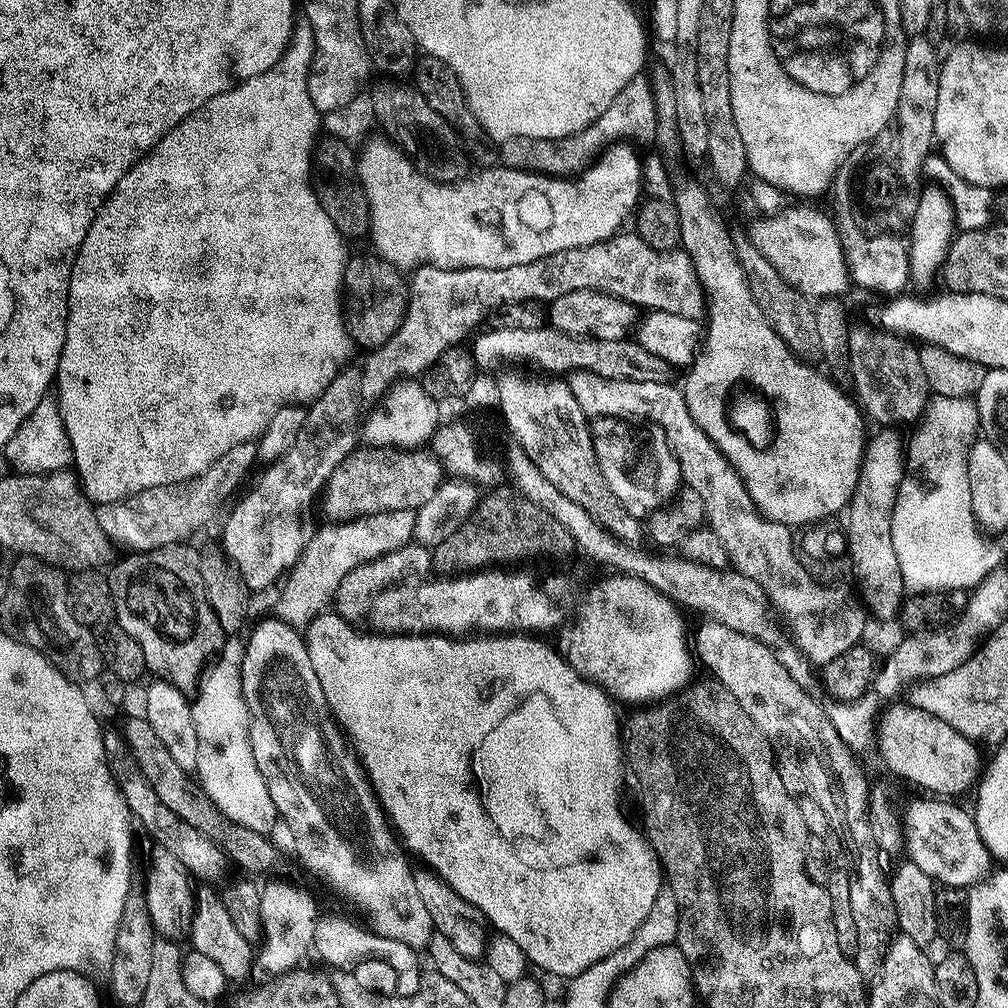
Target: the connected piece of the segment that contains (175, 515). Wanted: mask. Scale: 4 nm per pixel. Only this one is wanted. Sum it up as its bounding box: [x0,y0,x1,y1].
[96,440,258,554]

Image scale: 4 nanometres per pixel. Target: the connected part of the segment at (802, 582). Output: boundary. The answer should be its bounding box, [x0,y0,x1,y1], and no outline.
[570,374,866,666]

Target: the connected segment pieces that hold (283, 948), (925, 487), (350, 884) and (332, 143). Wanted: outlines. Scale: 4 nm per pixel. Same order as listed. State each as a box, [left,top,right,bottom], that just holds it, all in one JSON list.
[[256,880,318,976],[890,395,1004,593],[299,812,434,950],[314,138,372,238]]

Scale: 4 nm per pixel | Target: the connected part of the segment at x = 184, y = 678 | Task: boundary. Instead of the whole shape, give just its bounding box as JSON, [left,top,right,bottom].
[112,588,226,698]

